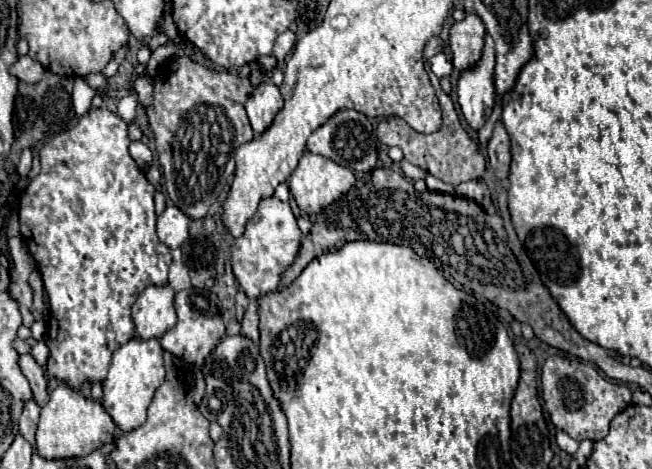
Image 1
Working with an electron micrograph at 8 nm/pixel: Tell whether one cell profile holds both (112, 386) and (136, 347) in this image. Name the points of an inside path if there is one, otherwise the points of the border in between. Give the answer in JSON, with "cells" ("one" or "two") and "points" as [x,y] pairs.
{"cells":"one","points":[[123,353]]}

